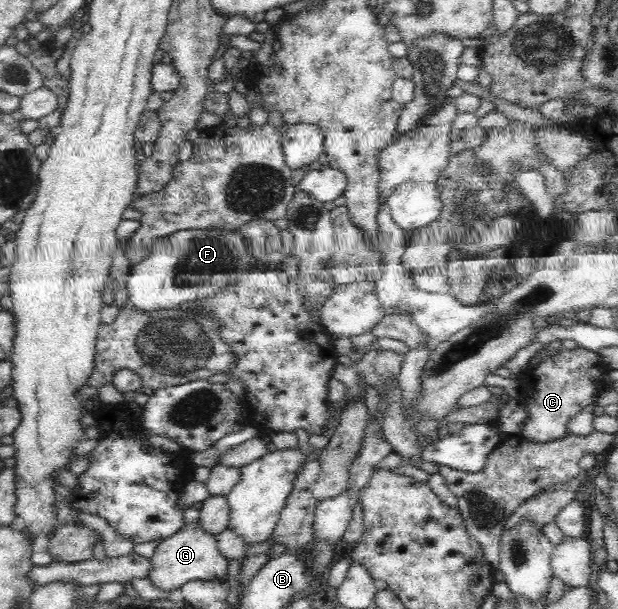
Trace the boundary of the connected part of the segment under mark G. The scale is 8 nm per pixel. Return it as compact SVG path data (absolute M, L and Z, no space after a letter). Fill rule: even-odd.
M200 519L190 523L187 522L179 532L162 540L156 546L154 555L150 558L150 561L152 565L150 566L148 579L150 579L150 582L158 588L158 590L163 590L164 592L181 589L182 586L189 581L219 581L221 578L227 576L227 565L229 562L219 550L218 534L204 530L200 525Z

